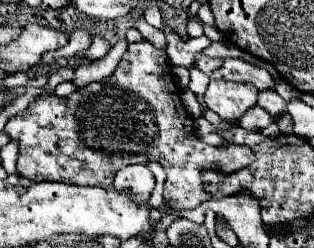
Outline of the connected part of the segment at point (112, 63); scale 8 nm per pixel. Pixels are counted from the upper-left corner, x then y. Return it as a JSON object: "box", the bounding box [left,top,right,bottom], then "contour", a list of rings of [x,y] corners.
{"box":[74,40,128,88],"contour":[[[120,40],[117,44],[102,58],[102,60],[96,60],[92,64],[84,64],[84,66],[78,66],[76,68],[76,76],[74,76],[74,86],[82,88],[82,86],[88,86],[90,82],[100,82],[108,76],[112,76],[114,68],[118,66],[123,55],[127,52],[128,42]]]}

